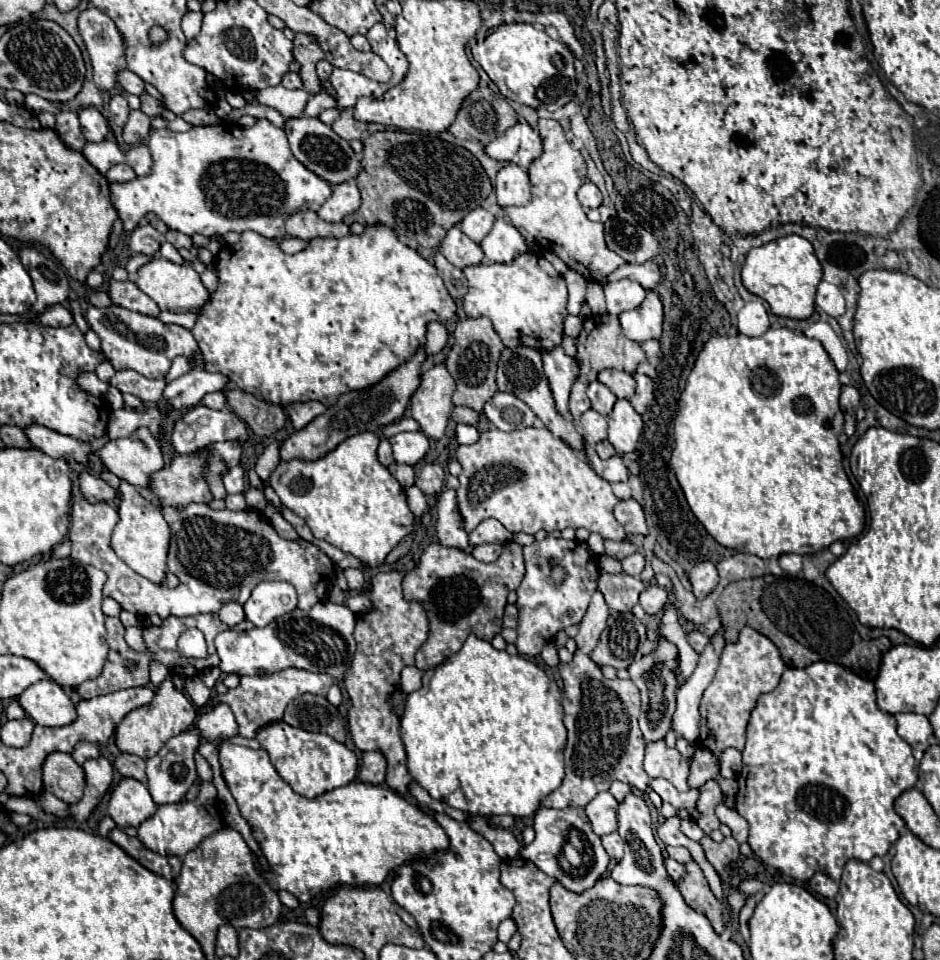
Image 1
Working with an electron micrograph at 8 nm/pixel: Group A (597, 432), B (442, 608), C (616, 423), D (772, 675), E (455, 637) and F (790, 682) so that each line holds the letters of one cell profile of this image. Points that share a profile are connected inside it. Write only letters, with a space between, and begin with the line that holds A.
A
B E
C
D
F

